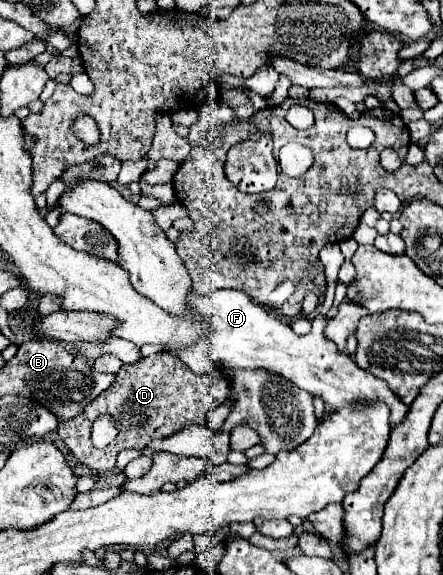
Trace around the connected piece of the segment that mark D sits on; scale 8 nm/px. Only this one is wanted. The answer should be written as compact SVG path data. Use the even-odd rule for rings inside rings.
M158 353L140 359L136 365L122 365L116 373L116 381L102 391L92 403L88 403L82 415L70 421L62 421L58 435L74 453L74 457L96 473L112 471L116 467L116 455L124 449L146 449L154 439L164 439L188 425L206 425L208 411L220 407L228 395L228 377L218 375L192 375L192 371L172 353ZM100 415L110 415L118 429L116 439L106 449L96 449L90 439L92 423Z

